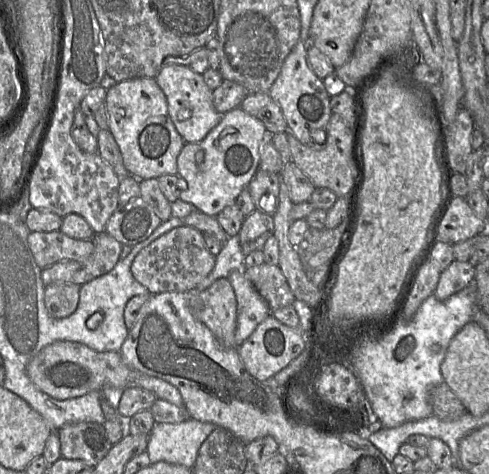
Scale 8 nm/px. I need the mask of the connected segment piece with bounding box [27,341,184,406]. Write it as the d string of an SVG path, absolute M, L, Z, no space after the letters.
M56 341L44 347L28 363L27 374L41 391L57 400L80 397L108 385L123 390L134 386L151 391L157 398L176 406L184 406L181 394L175 386L132 370L123 362L120 352L98 352L78 342Z

